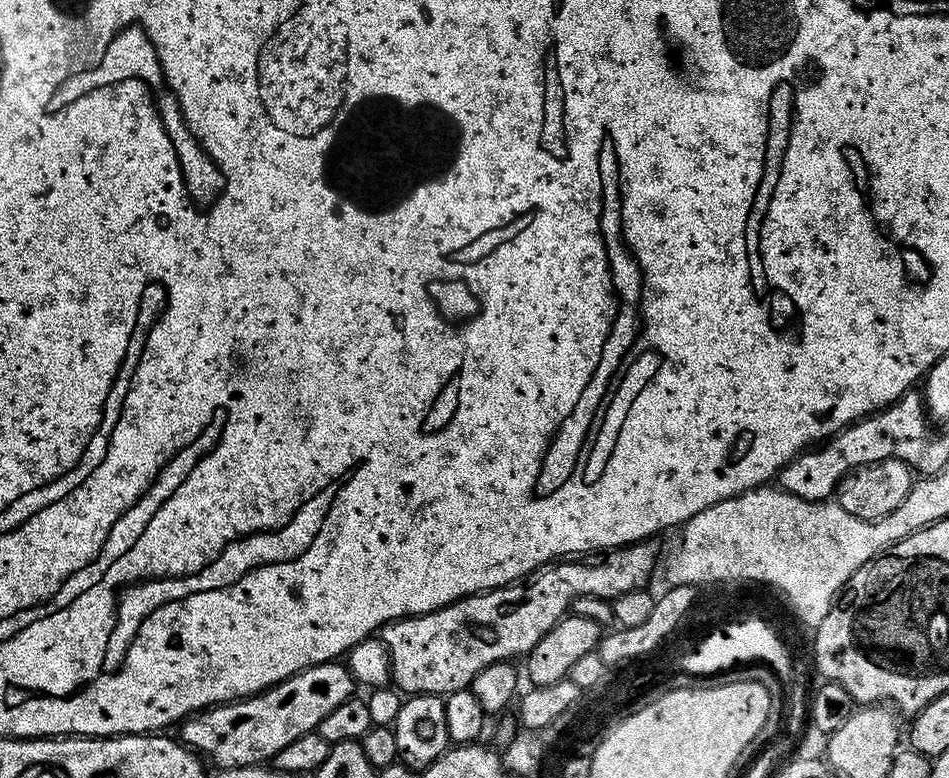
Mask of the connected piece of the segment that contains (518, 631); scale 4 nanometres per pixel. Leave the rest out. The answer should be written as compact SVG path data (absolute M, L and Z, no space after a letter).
M637 542L621 547L619 550L612 550L607 553L608 556L604 560L604 564L579 564L579 559L564 558L559 562L552 562L547 565L543 570L537 571L531 578L525 578L514 584L507 584L501 588L495 588L489 592L477 592L474 596L467 596L458 602L446 605L445 608L440 608L436 612L430 614L422 614L421 616L406 616L402 620L393 620L391 624L385 624L382 629L382 639L388 657L390 658L390 666L392 667L392 674L390 677L391 683L395 685L401 693L404 694L419 694L425 692L431 696L443 696L447 698L450 693L457 692L463 688L468 688L471 685L474 674L478 674L478 670L486 670L486 666L491 664L503 664L505 662L516 662L520 659L527 657L530 650L534 650L534 646L538 646L538 642L542 642L542 638L546 638L546 634L550 634L550 630L554 630L554 626L558 621L564 619L569 615L572 604L578 598L583 596L597 596L603 600L615 600L616 597L621 596L634 590L635 588L648 588L651 585L652 571L656 568L656 552L651 548L651 543Z

